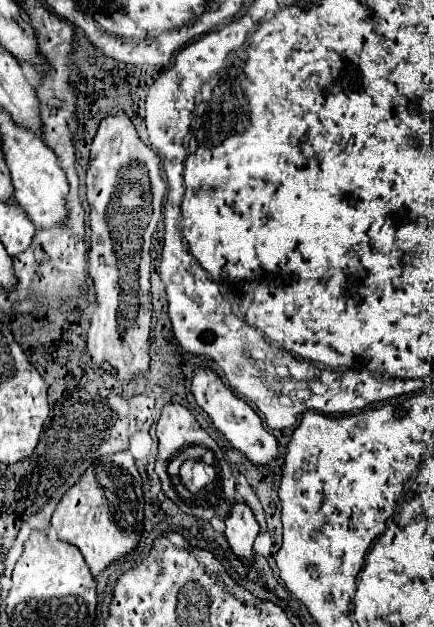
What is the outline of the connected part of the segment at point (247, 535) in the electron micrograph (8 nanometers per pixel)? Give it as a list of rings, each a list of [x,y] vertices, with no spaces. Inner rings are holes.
[[[235,503],[229,517],[225,519],[225,525],[227,525],[225,537],[227,537],[235,557],[247,567],[255,565],[253,543],[255,543],[255,537],[259,535],[259,525],[257,525],[251,509],[245,503]]]

